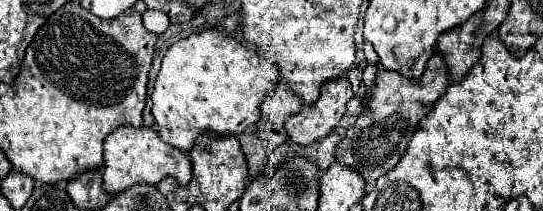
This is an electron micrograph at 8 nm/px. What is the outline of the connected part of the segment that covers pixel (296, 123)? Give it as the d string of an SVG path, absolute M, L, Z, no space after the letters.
M346 74L324 82L320 88L320 98L310 106L302 106L298 114L292 114L286 120L290 140L296 144L310 144L330 134L342 120L346 104L352 96L352 84Z

